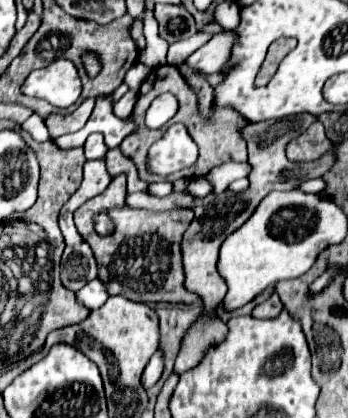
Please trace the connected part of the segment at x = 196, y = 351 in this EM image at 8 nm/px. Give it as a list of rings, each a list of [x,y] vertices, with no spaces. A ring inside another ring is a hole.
[[[202,316],[200,324],[194,324],[182,342],[182,350],[176,358],[176,374],[182,374],[188,368],[194,368],[200,362],[200,358],[204,358],[204,352],[208,352],[208,348],[220,344],[220,340],[226,334],[228,334],[228,330],[224,328],[224,324],[220,320]]]

